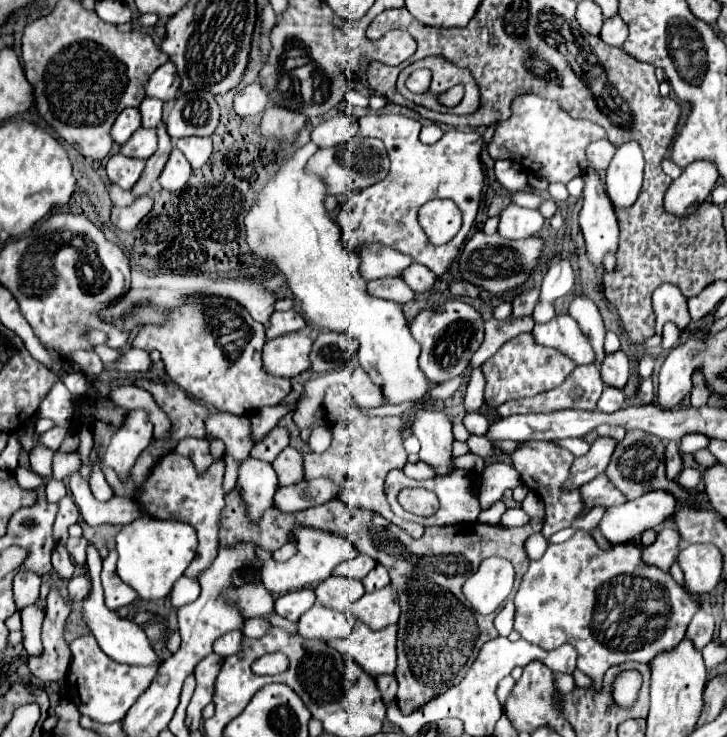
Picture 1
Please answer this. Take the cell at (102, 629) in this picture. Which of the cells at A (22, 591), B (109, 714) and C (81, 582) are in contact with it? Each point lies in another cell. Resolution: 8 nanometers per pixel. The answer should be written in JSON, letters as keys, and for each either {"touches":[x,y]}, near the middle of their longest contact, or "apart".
{"A":"apart","B":{"touches":[118,661]},"C":{"touches":[91,587]}}

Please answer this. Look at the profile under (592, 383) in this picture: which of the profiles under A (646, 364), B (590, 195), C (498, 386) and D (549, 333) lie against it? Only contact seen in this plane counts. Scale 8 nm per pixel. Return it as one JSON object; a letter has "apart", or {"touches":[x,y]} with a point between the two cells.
{"A":"apart","B":"apart","C":{"touches":[539,393]},"D":{"touches":[584,363]}}

